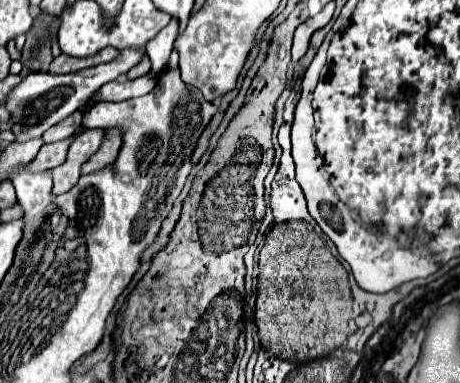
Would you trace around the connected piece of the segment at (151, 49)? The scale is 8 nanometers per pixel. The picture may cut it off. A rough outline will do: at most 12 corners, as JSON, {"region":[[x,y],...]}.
{"region":[[173,17],[147,45],[151,71],[167,67],[179,19]]}

